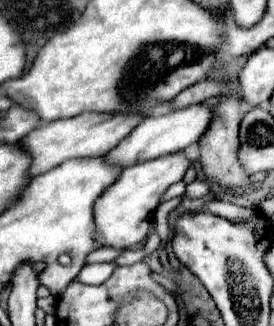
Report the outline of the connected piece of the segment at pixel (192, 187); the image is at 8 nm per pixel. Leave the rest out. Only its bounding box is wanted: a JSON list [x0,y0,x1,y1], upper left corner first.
[186,181,210,197]

